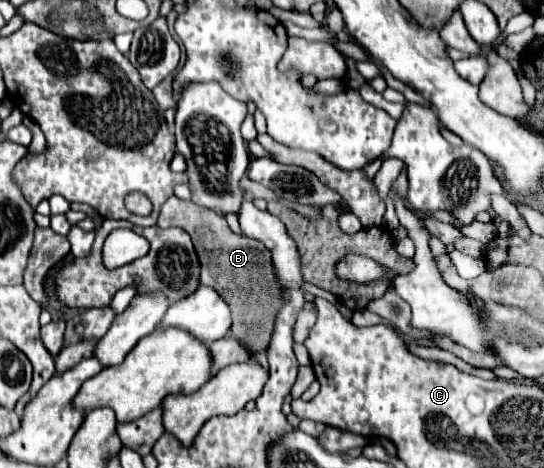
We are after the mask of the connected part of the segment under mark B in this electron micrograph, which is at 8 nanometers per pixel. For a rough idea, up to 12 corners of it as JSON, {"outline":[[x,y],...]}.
{"outline":[[171,196],[157,220],[189,232],[229,336],[267,368],[281,308],[269,250]]}

